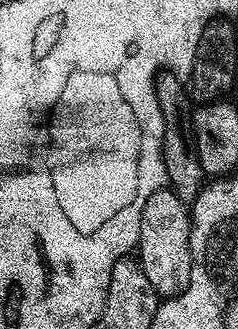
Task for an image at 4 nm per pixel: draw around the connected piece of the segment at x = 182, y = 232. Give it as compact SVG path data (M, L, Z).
M163 187L148 195L144 203L136 257L141 261L144 275L148 275L148 283L152 283L159 298L175 297L188 287L192 275L190 210L187 202L179 199L169 187Z

